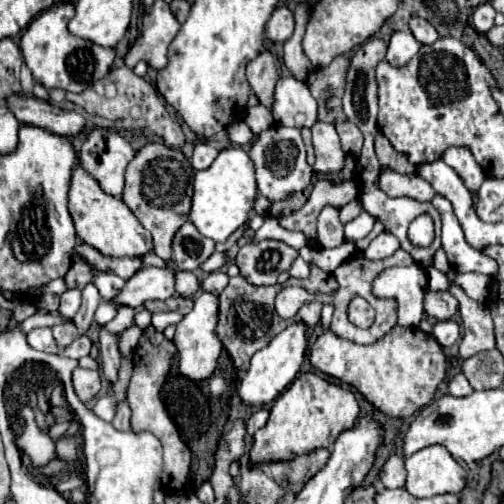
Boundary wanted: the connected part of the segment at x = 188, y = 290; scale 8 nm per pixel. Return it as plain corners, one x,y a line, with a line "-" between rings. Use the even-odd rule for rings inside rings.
176,272
176,290
180,296
192,296
198,288
198,278
192,272

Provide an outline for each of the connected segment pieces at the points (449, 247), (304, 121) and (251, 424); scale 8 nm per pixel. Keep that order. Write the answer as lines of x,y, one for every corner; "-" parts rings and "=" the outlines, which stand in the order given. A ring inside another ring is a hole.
440,194
432,198
432,204
442,218
442,248
448,256
450,266
456,272
480,272
480,274
496,276
498,262
494,258
488,258
484,252
468,246
460,222
452,210
452,204
=
280,76
274,90
272,116
282,126
312,128
316,118
316,100
306,82
294,76
=
260,408
258,412
254,412
254,414
246,420
246,430
248,430
248,434
252,436
258,428
262,428
262,426
266,424
266,420
268,420
268,410
266,410
266,408

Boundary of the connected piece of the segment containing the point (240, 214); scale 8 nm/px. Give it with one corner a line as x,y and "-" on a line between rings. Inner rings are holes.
230,146
218,154
218,158
210,168
196,172
192,208
188,216
202,236
212,238
214,242
226,242
234,230
238,230
248,222
250,210
254,208
254,198
256,198
256,178
252,160
242,148

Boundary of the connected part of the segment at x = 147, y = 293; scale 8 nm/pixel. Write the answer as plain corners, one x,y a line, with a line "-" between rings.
142,268
124,288
110,300
112,306
140,306
150,300
166,300
174,296
174,272
170,268

